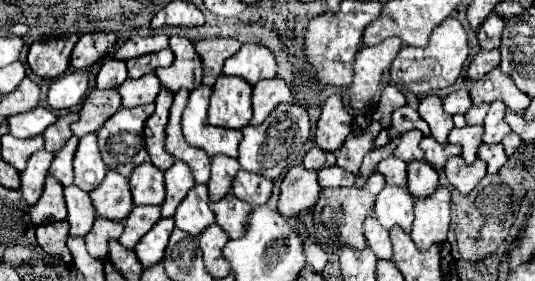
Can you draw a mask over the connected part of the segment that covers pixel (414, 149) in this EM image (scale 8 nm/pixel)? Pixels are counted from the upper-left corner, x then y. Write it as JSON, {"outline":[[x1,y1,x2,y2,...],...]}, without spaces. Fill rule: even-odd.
{"outline":[[409,130,401,136,401,142,399,146,395,148,395,156,405,160,405,162,411,162,411,160,423,160,423,150,419,148,419,142,421,142,423,134,419,130]]}

